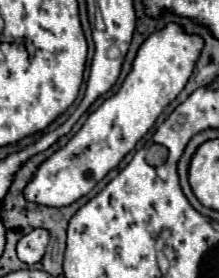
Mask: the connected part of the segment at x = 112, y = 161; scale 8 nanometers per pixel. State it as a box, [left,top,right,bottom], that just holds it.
[24,23,202,207]

